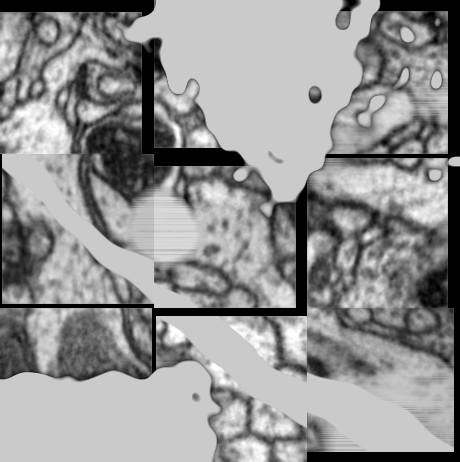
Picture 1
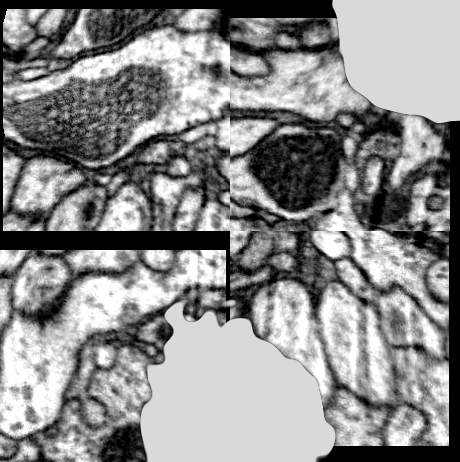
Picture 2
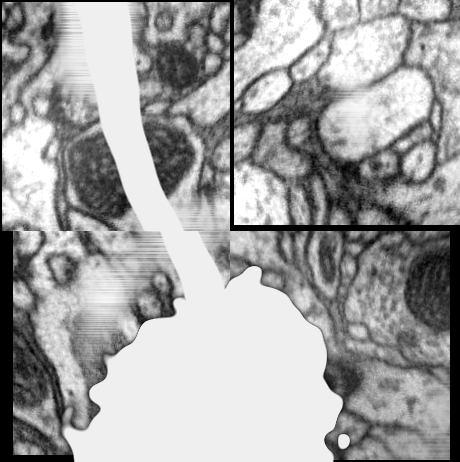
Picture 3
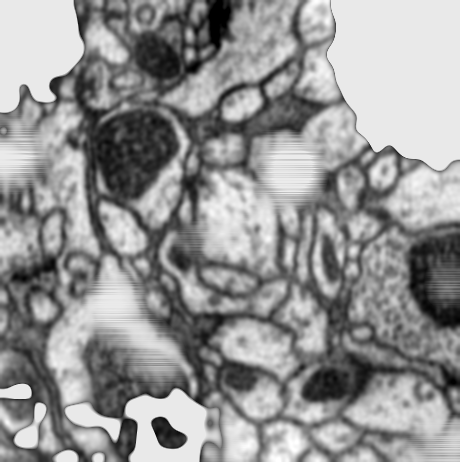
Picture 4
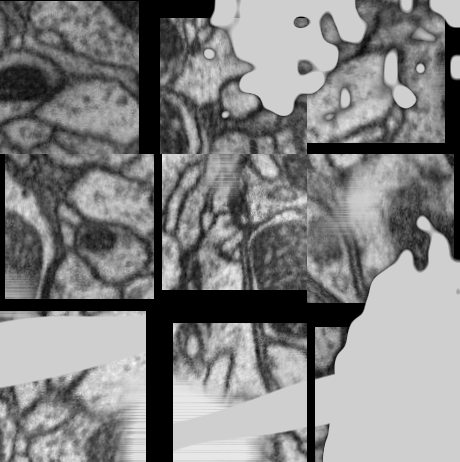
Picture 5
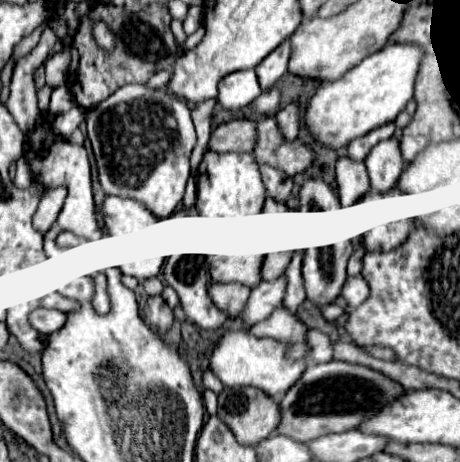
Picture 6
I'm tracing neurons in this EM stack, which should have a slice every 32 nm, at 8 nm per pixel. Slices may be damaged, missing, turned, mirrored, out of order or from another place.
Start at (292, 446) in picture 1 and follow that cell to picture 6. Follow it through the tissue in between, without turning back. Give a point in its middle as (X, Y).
(346, 448)

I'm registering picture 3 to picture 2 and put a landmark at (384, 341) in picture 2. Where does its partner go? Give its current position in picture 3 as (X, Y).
(358, 26)

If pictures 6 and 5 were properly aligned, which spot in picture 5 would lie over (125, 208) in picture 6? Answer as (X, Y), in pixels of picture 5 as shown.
(292, 355)

